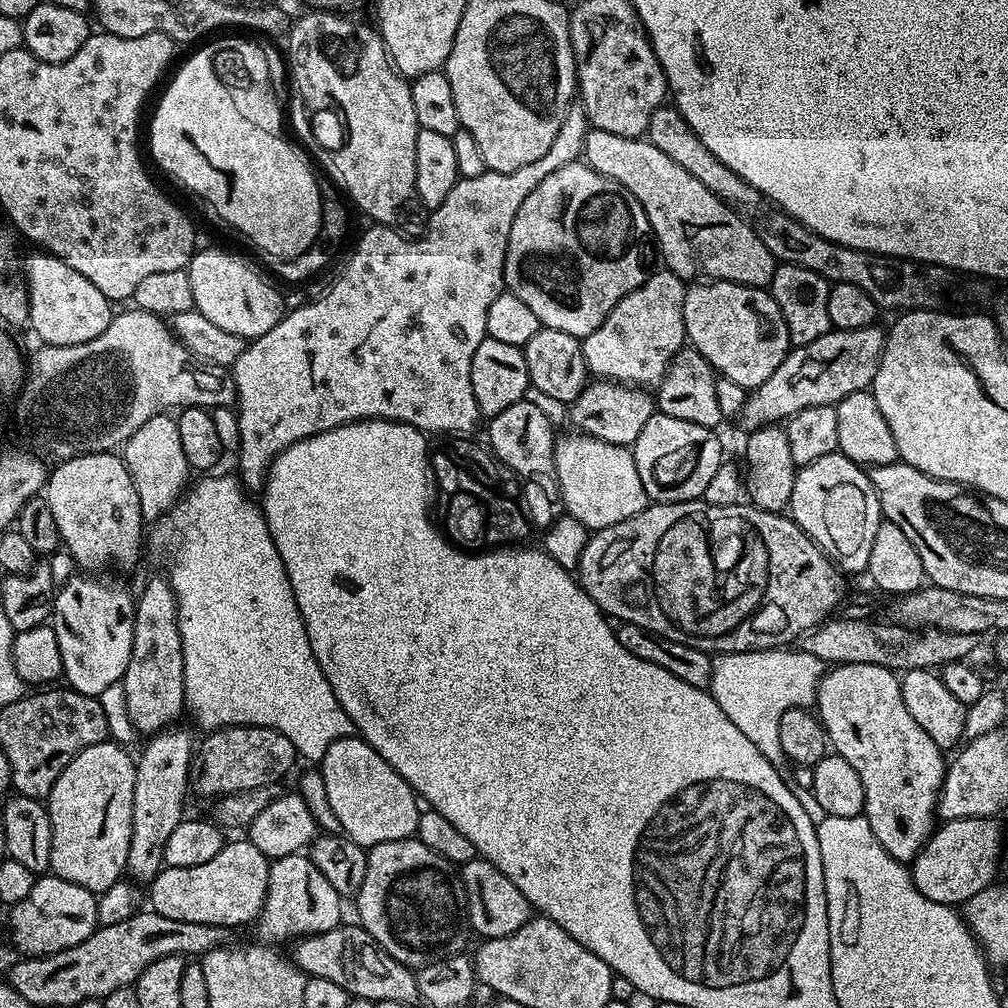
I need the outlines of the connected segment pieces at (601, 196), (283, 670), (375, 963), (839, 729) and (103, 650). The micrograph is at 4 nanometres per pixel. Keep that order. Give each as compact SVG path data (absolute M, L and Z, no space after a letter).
M577 162L554 170L554 174L546 174L546 178L542 178L542 182L538 182L538 186L534 186L534 190L530 190L530 198L526 198L522 202L522 206L518 206L518 214L514 214L514 226L510 226L510 242L506 246L504 283L507 291L522 298L522 302L526 302L526 306L530 306L530 310L537 316L541 326L562 330L571 336L583 338L594 330L598 330L598 326L602 326L602 322L610 314L610 310L614 310L617 302L638 286L642 286L642 282L648 280L657 264L658 249L652 235L652 227L646 218L646 210L642 210L638 198L634 198L634 194L630 194L630 190L626 190L626 186L614 182L614 178L606 178L602 174L598 174L586 162Z
M204 474L201 475L200 481L196 485L189 487L187 491L183 493L167 512L164 513L158 520L155 521L154 527L151 529L150 540L157 544L162 551L168 555L168 573L166 573L166 579L169 584L172 585L174 594L176 595L176 613L178 614L178 630L180 631L180 637L182 638L182 666L184 667L184 703L186 705L187 715L192 715L196 719L196 724L203 730L215 730L217 728L233 728L234 726L262 726L263 728L269 728L270 730L278 730L278 734L286 734L286 738L290 738L290 742L296 747L297 753L301 757L304 756L310 760L308 762L318 762L326 754L326 750L330 750L330 746L334 742L338 742L338 738L346 738L353 735L354 729L352 726L352 720L346 714L346 710L342 710L342 706L338 706L338 698L334 698L334 690L330 690L330 682L326 682L326 674L322 674L322 666L318 666L318 658L314 658L314 650L310 650L310 638L306 634L306 626L304 625L304 619L302 614L298 610L298 602L294 598L294 590L290 586L290 578L286 574L286 566L282 566L282 558L278 554L278 546L274 546L274 538L270 534L268 524L264 520L263 511L251 500L249 493L246 491L243 484L235 475L232 476L216 476L217 474Z
M342 922L334 930L299 937L291 948L290 959L305 976L326 978L342 986L349 997L373 1002L410 1002L413 1006L421 1003L416 972L398 962L359 923Z
M837 664L829 667L820 679L814 708L824 725L831 751L844 758L862 780L865 790L862 814L870 822L874 838L878 838L880 845L895 860L911 862L934 831L932 816L934 820L937 815L936 802L940 798L940 787L944 785L946 756L934 738L914 722L910 710L906 710L906 702L902 702L900 676L881 665Z
M75 574L59 585L52 601L50 625L56 631L67 687L99 698L107 687L123 681L126 666L130 666L136 601L126 589L88 576L91 575Z

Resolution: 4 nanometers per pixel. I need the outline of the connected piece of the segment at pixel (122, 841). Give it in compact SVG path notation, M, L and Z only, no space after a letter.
M116 742L86 746L46 797L52 823L51 871L97 894L121 883L128 866L136 781L136 760L128 751Z

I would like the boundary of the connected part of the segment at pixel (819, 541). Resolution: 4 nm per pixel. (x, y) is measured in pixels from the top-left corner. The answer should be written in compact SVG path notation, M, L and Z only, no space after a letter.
M839 450L803 465L793 482L790 515L803 532L825 552L845 574L863 573L870 562L874 534L882 519L878 494L867 471Z

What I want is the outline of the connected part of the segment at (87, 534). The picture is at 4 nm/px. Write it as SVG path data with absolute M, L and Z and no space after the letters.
M95 452L92 455L77 455L69 460L59 461L49 471L42 495L54 514L54 522L58 522L61 545L73 556L81 569L92 570L88 568L95 564L108 563L117 564L120 568L135 566L136 559L140 556L140 539L143 536L145 539L146 536L146 521L130 470L117 453Z

